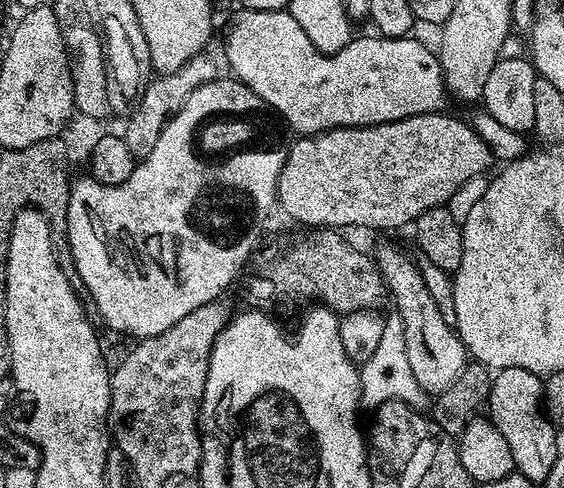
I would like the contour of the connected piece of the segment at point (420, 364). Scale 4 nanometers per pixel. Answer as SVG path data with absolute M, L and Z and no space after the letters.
M385 244L375 252L377 268L385 280L388 295L397 303L396 315L403 318L403 330L407 342L407 358L411 361L411 371L419 386L430 394L447 390L455 378L464 370L467 353L463 342L457 337L454 325L443 322L443 314L439 314L439 306L435 306L435 298L427 292L423 282L423 274L418 261L412 260L405 252L400 252L393 244Z

